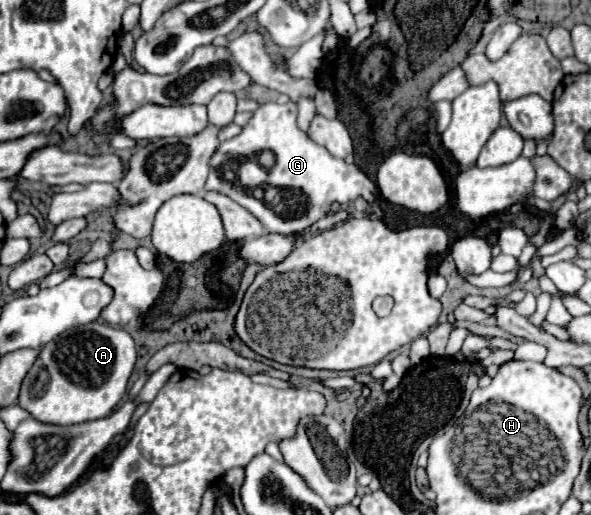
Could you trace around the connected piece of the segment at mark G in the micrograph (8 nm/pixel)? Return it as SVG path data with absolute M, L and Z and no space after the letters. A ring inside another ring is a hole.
M267 102L267 104L261 104L253 112L251 120L243 126L241 134L237 134L231 140L221 142L217 152L209 160L209 178L207 178L205 190L217 190L217 192L227 194L231 200L235 200L237 204L247 208L255 218L259 218L261 224L265 224L265 228L269 232L277 232L277 234L301 234L307 226L311 226L313 222L323 218L329 212L329 206L333 202L349 204L355 198L365 196L367 202L371 204L373 200L377 200L377 194L379 194L377 186L355 164L351 164L351 176L349 176L349 164L345 160L339 160L339 158L331 156L327 152L327 148L315 144L307 136L307 132L303 132L297 126L297 104L295 102L287 102L287 104ZM261 150L271 150L275 154L275 164L271 166L271 172L261 168L253 158ZM237 156L247 158L247 160L239 166L237 180L227 182L227 180L221 178L219 166L225 160L237 158ZM263 184L271 184L271 186L277 186L277 188L299 190L305 196L307 210L305 212L295 212L295 214L289 214L289 216L277 214L263 200L259 200L259 198L255 198L251 194L253 188L259 188Z

